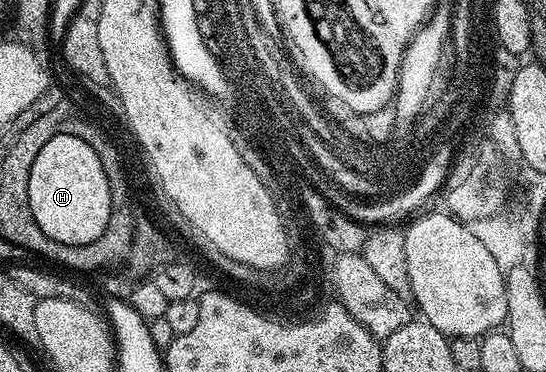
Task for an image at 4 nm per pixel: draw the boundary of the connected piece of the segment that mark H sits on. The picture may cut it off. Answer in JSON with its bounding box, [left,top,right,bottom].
[28,133,110,245]

